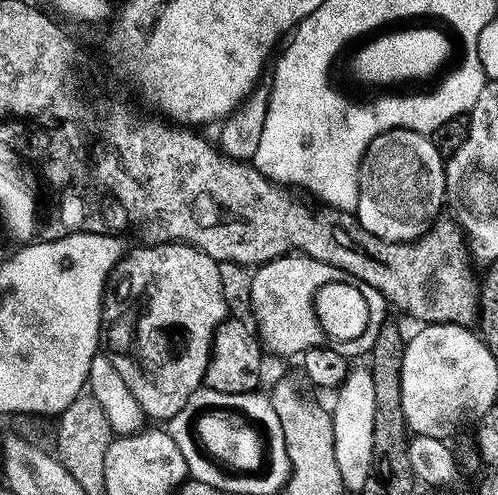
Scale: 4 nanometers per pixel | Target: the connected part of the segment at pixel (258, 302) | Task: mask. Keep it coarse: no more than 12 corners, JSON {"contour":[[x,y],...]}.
{"contour":[[307,255],[253,271],[263,349],[300,356],[325,343],[314,301],[347,275]]}

